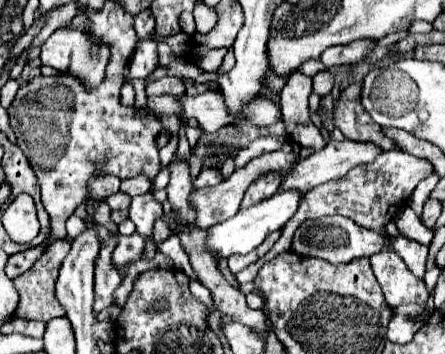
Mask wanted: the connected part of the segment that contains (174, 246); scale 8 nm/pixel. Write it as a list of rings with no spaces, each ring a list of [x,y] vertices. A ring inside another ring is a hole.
[[[170,237],[170,239],[162,241],[162,247],[158,247],[158,251],[164,253],[166,257],[170,257],[170,259],[174,261],[174,267],[176,267],[176,269],[180,269],[180,271],[184,271],[188,277],[196,279],[196,275],[194,275],[190,263],[188,263],[188,255],[186,255],[186,251],[182,249],[182,245],[180,245],[180,241],[178,241],[176,237]]]

